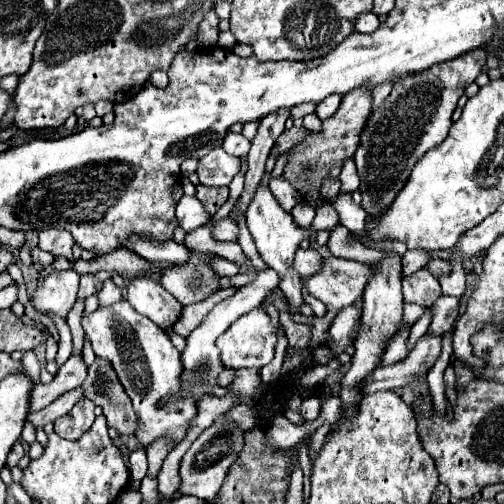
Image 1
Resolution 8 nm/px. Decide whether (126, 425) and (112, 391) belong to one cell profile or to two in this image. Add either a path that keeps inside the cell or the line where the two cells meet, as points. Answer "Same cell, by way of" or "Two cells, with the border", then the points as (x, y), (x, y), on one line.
Same cell, by way of (122, 426)

